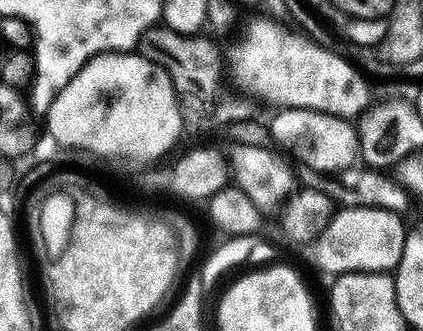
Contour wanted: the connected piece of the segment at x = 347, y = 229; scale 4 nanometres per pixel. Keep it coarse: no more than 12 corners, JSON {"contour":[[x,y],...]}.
{"contour":[[341,207],[315,240],[329,277],[396,272],[407,223]]}

